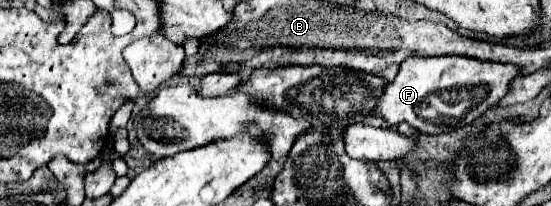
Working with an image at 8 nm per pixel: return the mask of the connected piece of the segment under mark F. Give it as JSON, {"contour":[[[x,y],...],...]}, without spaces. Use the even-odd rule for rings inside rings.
{"contour":[[[441,55],[431,59],[419,59],[411,57],[401,67],[397,77],[387,83],[385,93],[373,113],[381,113],[381,117],[391,125],[399,125],[401,121],[407,121],[413,129],[419,133],[451,133],[461,129],[463,125],[471,125],[475,119],[485,115],[491,107],[495,107],[511,89],[511,81],[521,75],[519,67],[513,63],[491,63],[491,61],[479,61],[465,55]]]}

